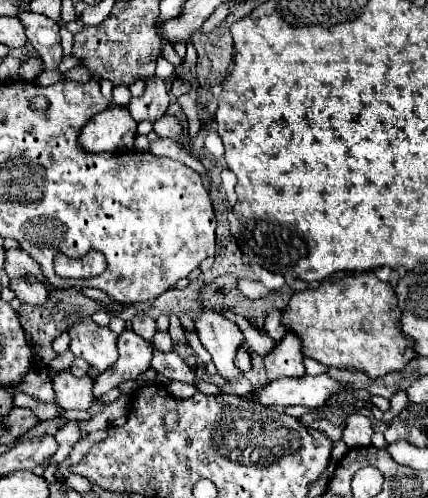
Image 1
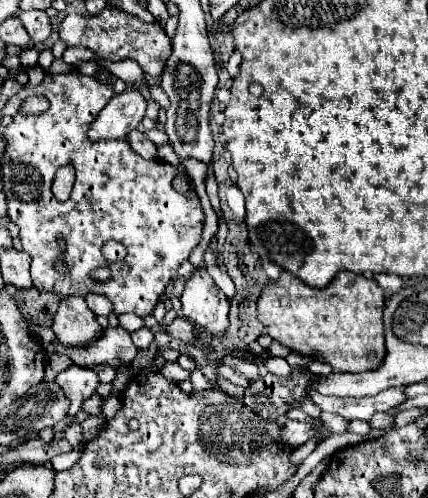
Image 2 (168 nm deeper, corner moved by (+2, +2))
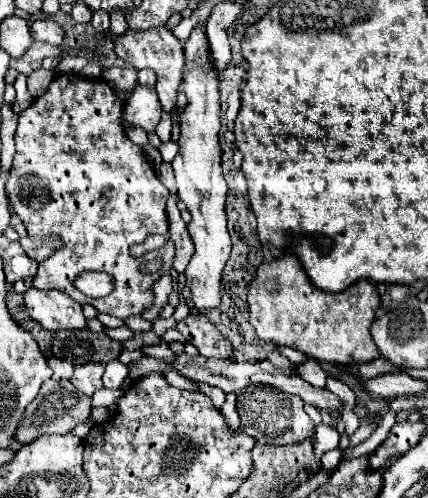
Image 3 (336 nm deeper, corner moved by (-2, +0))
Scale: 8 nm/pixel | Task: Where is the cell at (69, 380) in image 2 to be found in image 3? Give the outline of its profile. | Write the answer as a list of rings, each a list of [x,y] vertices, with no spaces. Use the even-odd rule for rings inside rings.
[[[90,362],[84,366],[76,366],[72,384],[86,396],[92,396],[96,390],[102,388],[102,374],[104,374],[104,364],[100,362]]]

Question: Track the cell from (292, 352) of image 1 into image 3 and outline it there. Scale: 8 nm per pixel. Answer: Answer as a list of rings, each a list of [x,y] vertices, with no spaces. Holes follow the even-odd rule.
[[[252,384],[238,394],[236,410],[240,414],[240,426],[246,434],[256,438],[258,444],[292,444],[314,434],[314,422],[304,412],[304,400],[296,394],[286,394],[268,384]]]

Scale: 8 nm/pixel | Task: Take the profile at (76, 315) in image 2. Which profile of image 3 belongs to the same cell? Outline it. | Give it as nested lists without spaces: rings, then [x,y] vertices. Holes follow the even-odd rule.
[[[36,290],[24,292],[24,302],[30,316],[40,322],[46,330],[82,330],[86,328],[86,318],[82,314],[82,304],[74,302],[58,290]]]

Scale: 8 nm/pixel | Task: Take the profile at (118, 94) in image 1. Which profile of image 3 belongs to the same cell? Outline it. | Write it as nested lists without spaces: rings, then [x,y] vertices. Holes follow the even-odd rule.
[[[108,68],[102,72],[102,78],[120,94],[130,92],[138,84],[138,72],[132,68]]]

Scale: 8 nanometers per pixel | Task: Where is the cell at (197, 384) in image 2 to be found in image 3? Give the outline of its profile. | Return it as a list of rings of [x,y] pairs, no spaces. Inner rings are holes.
[[[228,393],[226,395],[226,401],[221,407],[222,415],[230,422],[232,428],[240,427],[240,418],[236,410],[236,399],[236,394]]]

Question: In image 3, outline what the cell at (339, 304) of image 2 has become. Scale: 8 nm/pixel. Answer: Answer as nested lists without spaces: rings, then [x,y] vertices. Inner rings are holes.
[[[284,256],[274,260],[272,264],[262,264],[256,272],[256,278],[248,290],[248,310],[250,310],[250,324],[256,328],[256,334],[264,342],[274,342],[282,346],[290,346],[300,350],[306,356],[312,356],[320,362],[334,362],[334,364],[352,364],[352,362],[372,362],[380,358],[380,352],[370,336],[370,326],[376,318],[374,308],[380,306],[380,294],[368,280],[358,280],[350,288],[342,292],[324,292],[312,286],[304,268],[300,266],[296,256]]]

